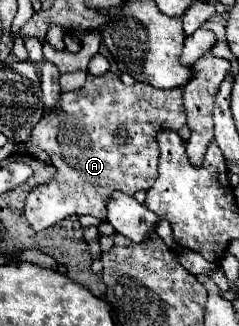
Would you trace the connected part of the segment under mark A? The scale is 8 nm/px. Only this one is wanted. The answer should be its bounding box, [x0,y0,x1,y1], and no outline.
[24,72,190,232]

